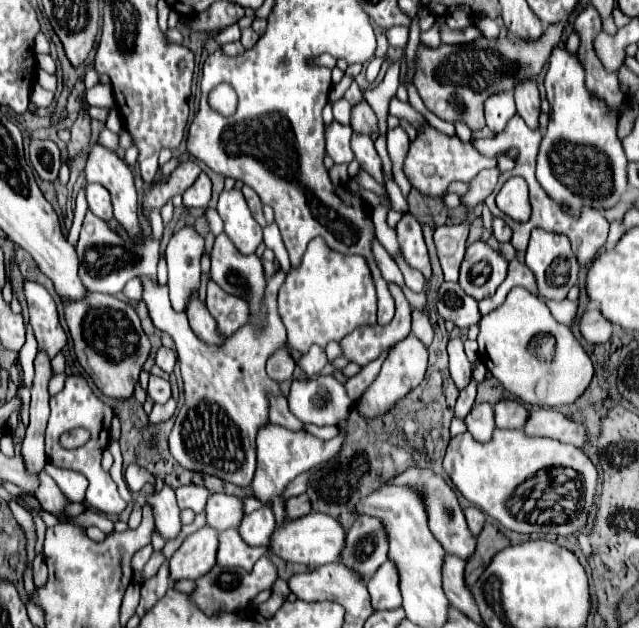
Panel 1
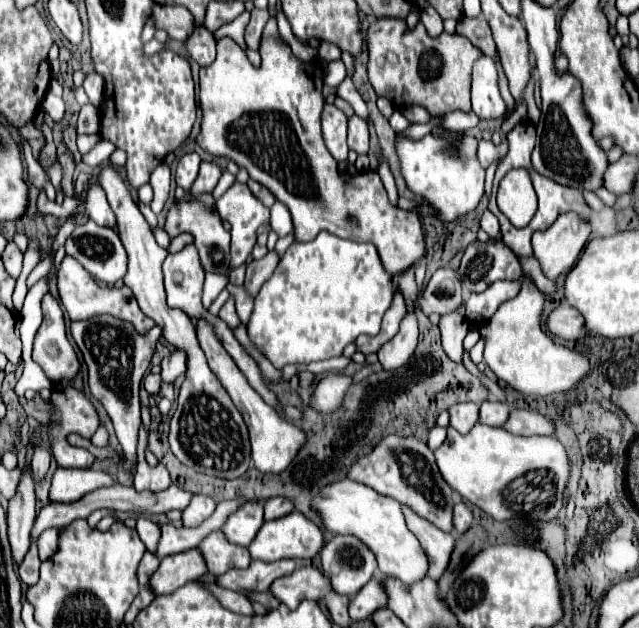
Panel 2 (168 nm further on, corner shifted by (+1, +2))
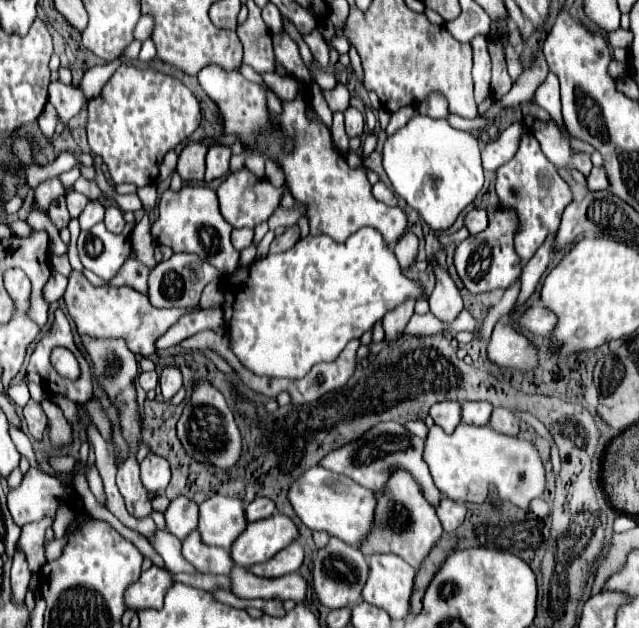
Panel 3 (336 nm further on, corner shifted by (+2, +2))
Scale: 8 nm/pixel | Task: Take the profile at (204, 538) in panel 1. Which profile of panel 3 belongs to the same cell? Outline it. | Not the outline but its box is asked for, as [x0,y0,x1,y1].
[125,567,173,611]

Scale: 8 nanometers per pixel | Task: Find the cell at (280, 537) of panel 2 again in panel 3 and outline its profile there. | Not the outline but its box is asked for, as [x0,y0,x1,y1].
[231,513,299,567]

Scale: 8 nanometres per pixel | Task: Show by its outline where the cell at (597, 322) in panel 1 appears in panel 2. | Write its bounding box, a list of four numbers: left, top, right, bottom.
[548,303,588,339]

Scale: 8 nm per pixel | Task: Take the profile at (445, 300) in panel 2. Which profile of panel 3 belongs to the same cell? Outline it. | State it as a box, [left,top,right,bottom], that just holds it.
[221,227,425,379]

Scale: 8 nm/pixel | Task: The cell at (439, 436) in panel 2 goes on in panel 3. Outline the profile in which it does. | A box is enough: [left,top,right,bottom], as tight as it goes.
[405,420,429,440]

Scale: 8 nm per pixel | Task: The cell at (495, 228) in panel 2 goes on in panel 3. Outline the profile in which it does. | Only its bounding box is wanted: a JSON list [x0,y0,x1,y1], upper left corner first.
[465,209,487,235]

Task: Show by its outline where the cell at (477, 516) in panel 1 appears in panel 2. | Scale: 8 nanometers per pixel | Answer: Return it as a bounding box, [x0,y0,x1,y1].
[454,503,474,535]

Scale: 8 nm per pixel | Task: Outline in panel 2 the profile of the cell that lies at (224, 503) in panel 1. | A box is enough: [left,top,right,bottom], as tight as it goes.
[182,495,216,527]

